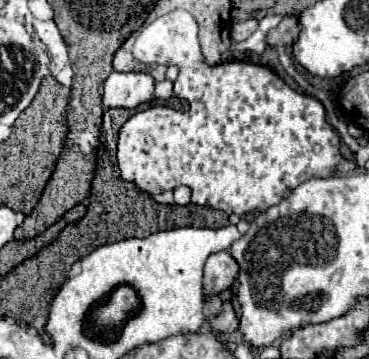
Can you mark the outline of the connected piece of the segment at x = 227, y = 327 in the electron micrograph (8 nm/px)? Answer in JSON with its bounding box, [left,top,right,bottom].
[211,303,239,333]

